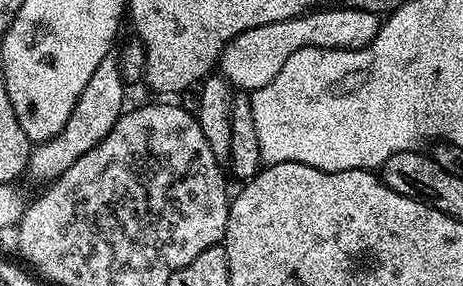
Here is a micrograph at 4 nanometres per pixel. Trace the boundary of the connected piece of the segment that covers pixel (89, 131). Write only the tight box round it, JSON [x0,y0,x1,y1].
[29,55,128,183]

